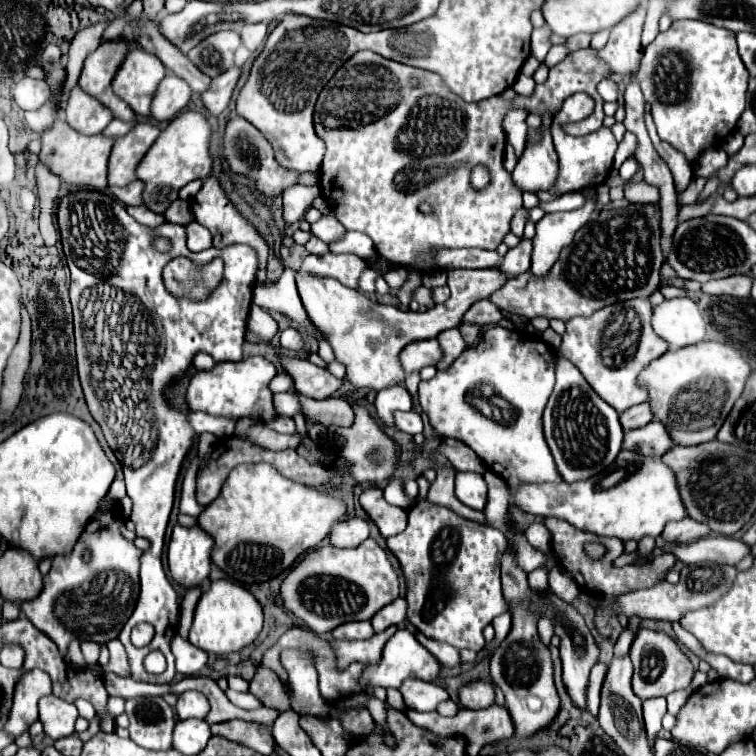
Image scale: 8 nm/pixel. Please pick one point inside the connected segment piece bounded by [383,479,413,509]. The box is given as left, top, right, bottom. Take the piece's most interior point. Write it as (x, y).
(393, 493)

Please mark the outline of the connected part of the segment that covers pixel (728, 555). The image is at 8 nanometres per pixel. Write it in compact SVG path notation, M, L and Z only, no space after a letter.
M709 535L693 543L675 545L673 553L683 563L723 563L723 565L737 565L743 557L751 555L751 547L745 545L741 539L727 537L727 535Z

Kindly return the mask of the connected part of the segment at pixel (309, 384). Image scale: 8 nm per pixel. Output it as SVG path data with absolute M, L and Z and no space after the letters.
M279 355L283 369L295 379L297 393L311 399L327 399L335 395L341 387L341 379L333 377L327 369L309 363L307 359L297 359L289 355Z

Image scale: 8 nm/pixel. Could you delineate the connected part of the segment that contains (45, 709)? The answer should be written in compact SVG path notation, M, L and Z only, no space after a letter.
M45 695L39 701L39 721L43 723L45 735L49 735L53 741L69 737L75 731L77 717L77 707L55 695Z

